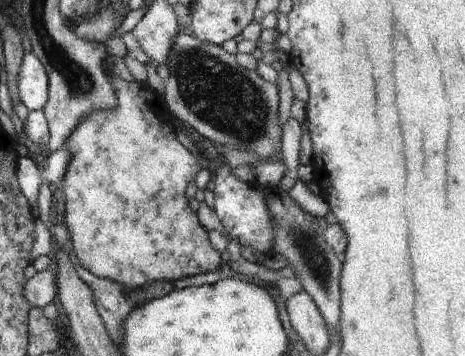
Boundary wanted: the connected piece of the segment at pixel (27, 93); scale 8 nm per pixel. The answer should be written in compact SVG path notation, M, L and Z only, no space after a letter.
M31 53L24 54L19 68L19 96L29 111L42 110L49 100L49 76L45 66Z

